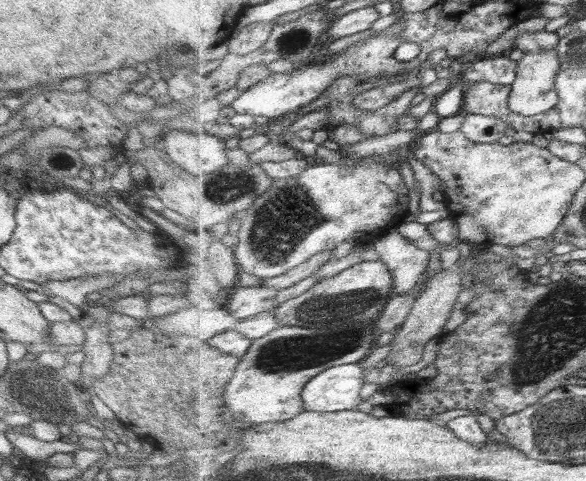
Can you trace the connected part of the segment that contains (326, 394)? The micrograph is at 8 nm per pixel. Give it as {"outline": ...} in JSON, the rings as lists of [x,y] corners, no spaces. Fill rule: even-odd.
{"outline":[[[347,363],[329,367],[309,381],[302,392],[306,411],[318,413],[354,411],[362,403],[360,391],[364,387],[364,371],[361,363]]]}

